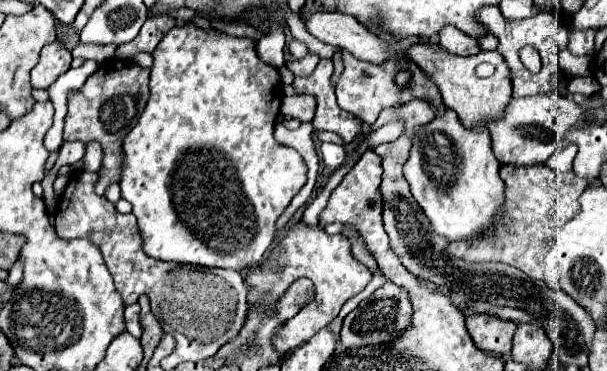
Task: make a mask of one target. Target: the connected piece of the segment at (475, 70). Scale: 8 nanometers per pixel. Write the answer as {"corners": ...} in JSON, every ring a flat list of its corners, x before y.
{"corners":[[416,43,408,47,404,55,432,79,432,83,440,89,444,105,458,113,464,127,488,125,504,115,512,99,512,77,510,67,498,51,480,51,478,55,462,57,448,53,438,43]]}

